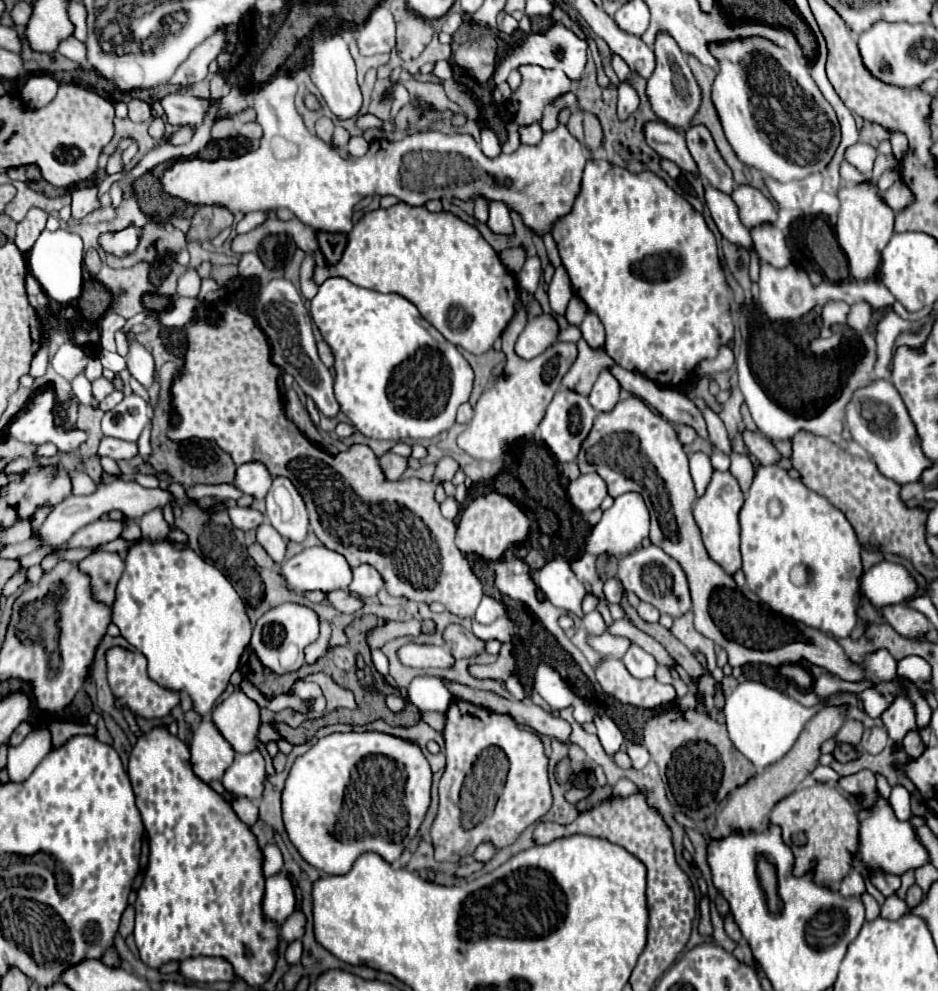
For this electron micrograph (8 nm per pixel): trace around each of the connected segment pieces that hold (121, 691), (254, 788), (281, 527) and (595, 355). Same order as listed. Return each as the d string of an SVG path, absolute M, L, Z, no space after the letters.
M111 647L105 653L105 661L107 661L107 679L117 699L115 701L117 707L127 705L133 713L145 719L155 719L155 717L165 717L179 703L179 691L169 691L167 687L161 687L157 681L149 679L147 659L139 651L131 651L125 647Z
M251 751L247 755L235 755L235 761L225 771L221 783L233 795L247 797L257 801L263 793L265 781L265 759L259 751Z
M275 477L267 491L267 517L275 531L289 539L301 543L309 531L309 519L305 503L293 483L285 477Z
M579 339L577 347L579 347L579 355L577 355L575 363L571 365L571 369L567 371L567 375L563 377L563 385L581 395L587 395L591 391L597 375L603 369L609 369L611 365L615 365L615 361L603 351L603 347L593 349L585 343L585 339Z

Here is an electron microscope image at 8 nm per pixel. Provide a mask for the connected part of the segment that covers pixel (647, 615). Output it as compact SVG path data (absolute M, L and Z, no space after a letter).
M639 603L637 613L639 613L645 621L649 621L649 623L655 623L655 621L659 619L659 611L657 611L651 603Z

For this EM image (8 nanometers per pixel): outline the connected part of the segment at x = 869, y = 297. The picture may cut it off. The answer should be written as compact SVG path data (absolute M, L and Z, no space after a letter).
M761 261L761 275L759 275L759 303L763 313L771 321L795 321L803 317L807 311L811 311L815 305L823 305L829 299L839 299L849 305L859 303L859 301L869 301L875 309L891 307L895 303L893 295L889 295L889 289L881 281L869 281L869 283L831 283L823 281L819 287L813 287L811 281L807 279L807 273L795 265L789 265L785 269L775 269L769 267L769 263Z

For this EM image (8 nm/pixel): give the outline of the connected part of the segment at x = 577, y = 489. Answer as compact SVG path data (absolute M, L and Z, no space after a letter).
M597 473L581 475L579 479L575 479L575 481L569 483L571 503L581 513L589 513L589 511L597 509L601 505L601 501L605 499L605 495L607 495L605 481Z

